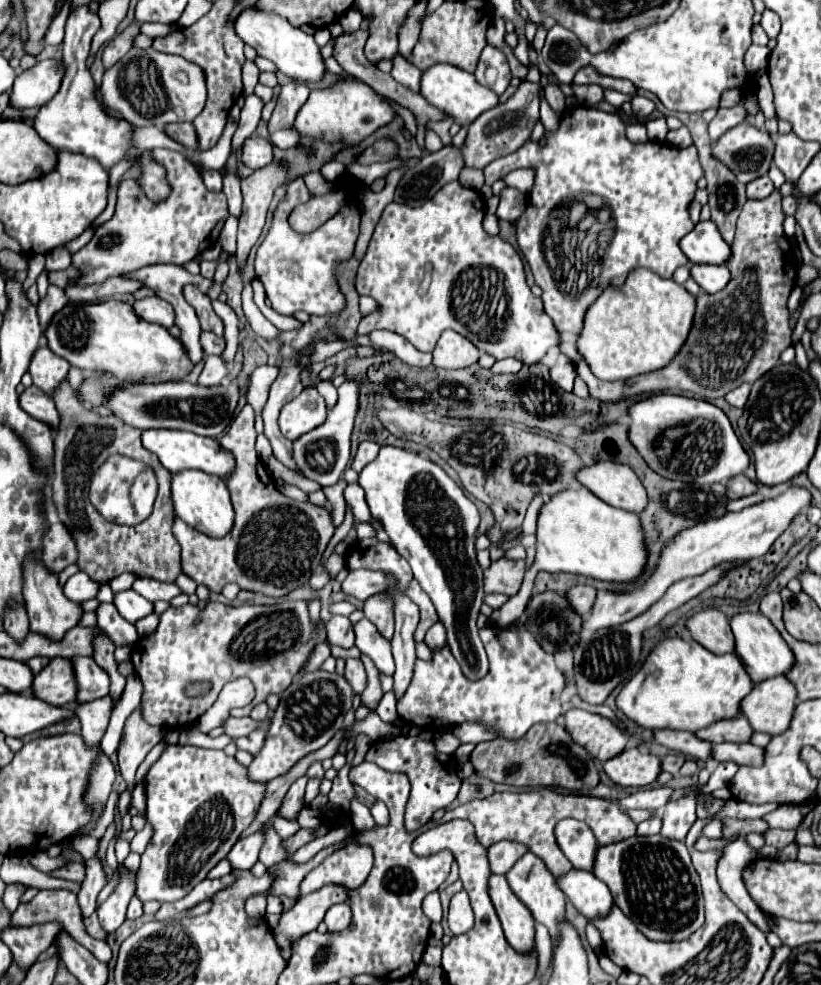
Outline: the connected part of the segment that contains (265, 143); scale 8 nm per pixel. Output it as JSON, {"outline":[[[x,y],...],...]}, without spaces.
{"outline":[[[249,136],[243,142],[241,148],[241,162],[251,168],[251,170],[259,170],[265,168],[267,164],[271,164],[273,160],[273,146],[267,138],[261,136]]]}

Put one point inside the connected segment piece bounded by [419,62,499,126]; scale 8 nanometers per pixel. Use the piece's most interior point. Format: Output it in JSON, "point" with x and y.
{"point":[453,90]}

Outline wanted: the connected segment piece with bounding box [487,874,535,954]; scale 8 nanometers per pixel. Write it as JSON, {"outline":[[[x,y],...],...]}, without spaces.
{"outline":[[[491,874],[487,890],[503,924],[507,942],[521,954],[529,952],[535,944],[535,920],[527,906],[513,896],[513,890],[509,888],[505,876]]]}

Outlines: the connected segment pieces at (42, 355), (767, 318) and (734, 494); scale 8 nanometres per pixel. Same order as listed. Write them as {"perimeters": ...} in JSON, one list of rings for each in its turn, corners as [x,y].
{"perimeters":[[[[41,342],[41,346],[35,350],[35,356],[31,358],[27,372],[31,374],[37,388],[41,388],[45,394],[51,394],[67,378],[69,368],[71,366],[67,364],[67,360],[55,356],[45,346],[45,342]]],[[[775,190],[765,200],[747,200],[735,228],[735,240],[731,244],[731,256],[727,260],[727,268],[731,272],[731,280],[727,288],[719,290],[717,294],[699,294],[697,296],[697,308],[691,332],[687,336],[687,344],[677,352],[675,360],[667,364],[667,368],[659,368],[659,372],[649,372],[647,376],[635,376],[635,380],[615,380],[615,382],[603,382],[591,374],[587,364],[577,350],[577,338],[567,336],[567,340],[561,338],[560,351],[575,362],[576,371],[585,384],[589,386],[589,392],[593,398],[603,402],[619,402],[637,394],[647,392],[665,392],[665,390],[681,390],[691,392],[695,396],[701,396],[705,400],[713,400],[719,396],[725,396],[731,392],[731,388],[737,388],[739,384],[747,382],[753,384],[759,376],[769,372],[777,362],[779,354],[791,346],[791,328],[789,328],[789,310],[787,310],[787,298],[797,282],[797,262],[793,256],[791,242],[787,240],[783,232],[783,210],[781,210],[781,194]]],[[[739,474],[739,476],[731,478],[729,484],[727,484],[727,498],[729,500],[737,500],[737,498],[749,496],[753,492],[757,492],[757,484],[751,482],[745,474]]]]}

